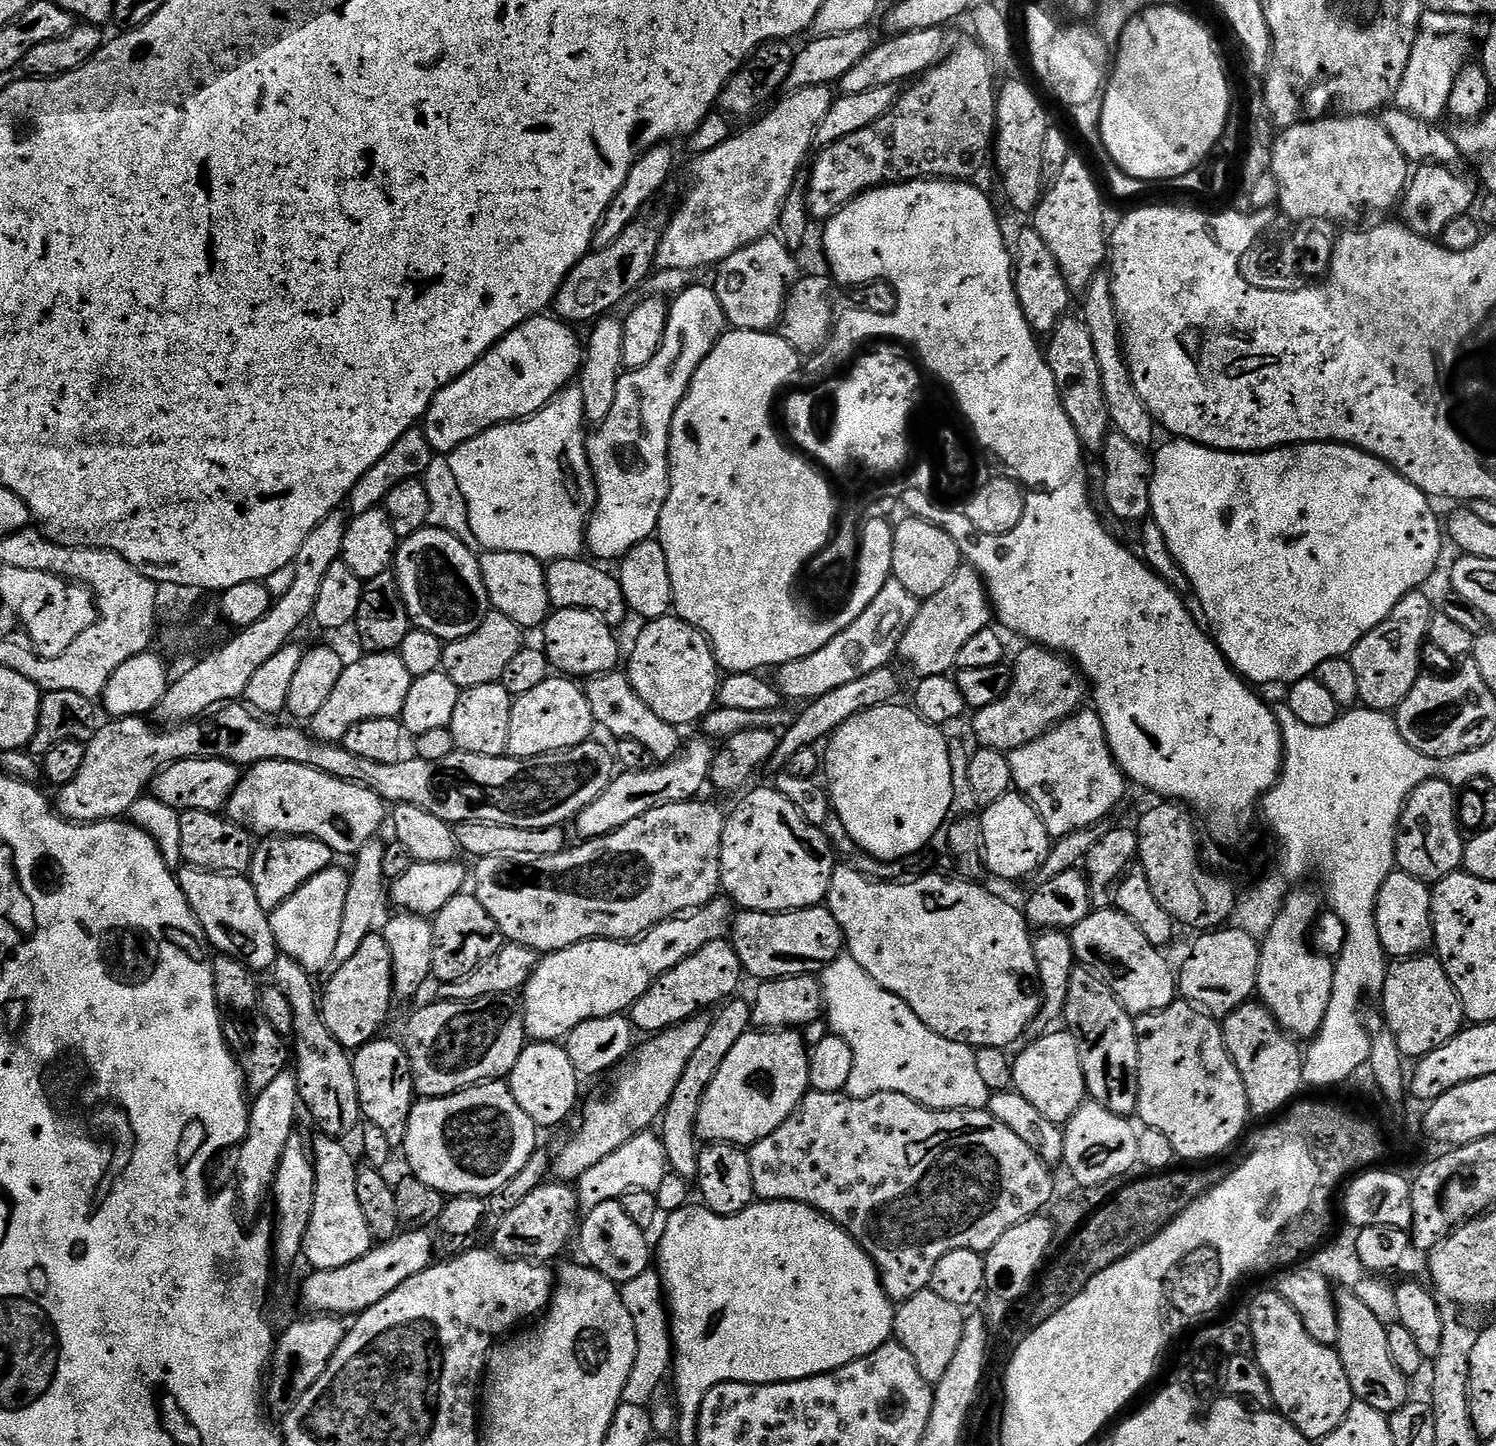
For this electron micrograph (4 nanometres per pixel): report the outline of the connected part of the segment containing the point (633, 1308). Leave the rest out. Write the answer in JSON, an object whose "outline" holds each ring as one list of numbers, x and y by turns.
{"outline":[[649,1266,645,1272,638,1274,638,1278,634,1278,634,1282,620,1288,620,1297,622,1302,626,1302,626,1310,630,1310,630,1318,634,1318,634,1334,638,1338,638,1350,634,1354,630,1378,626,1378,623,1402,648,1408,654,1390,666,1383,674,1364,670,1313,666,1307,664,1283,660,1280,659,1272]]}

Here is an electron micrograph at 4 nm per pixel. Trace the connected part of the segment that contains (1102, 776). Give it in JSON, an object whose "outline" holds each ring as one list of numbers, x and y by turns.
{"outline":[[1081,710,1067,716,1062,723,1034,738,1034,742,1026,742,1026,746,1007,753,1007,757,1015,791,1026,797,1034,806,1049,837,1059,838,1074,834,1074,830,1086,830,1090,826,1107,821,1107,816,1119,806,1120,799,1124,796,1126,777,1112,756,1100,716,1094,710]]}

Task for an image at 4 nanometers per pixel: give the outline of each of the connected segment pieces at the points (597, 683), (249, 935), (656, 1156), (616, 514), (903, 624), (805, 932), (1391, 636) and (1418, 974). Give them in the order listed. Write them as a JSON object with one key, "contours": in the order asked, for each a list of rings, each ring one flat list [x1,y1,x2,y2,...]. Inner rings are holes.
{"contours":[[[623,671,604,672,600,676,591,677,587,681,586,691,593,721,599,727,601,724,612,738,633,740,646,746,646,750,650,750,652,759,656,762,673,760,680,753,681,729,677,725,658,718,658,714,654,714,654,710,650,710,650,706,646,706,646,702,642,702,638,694,634,694,634,688,630,686,627,675]],[[187,866,181,867,175,877,209,945,219,955,234,958,257,974,267,973,276,961,278,949,274,942,274,930,270,930,268,913,258,903,251,879,244,874,207,872]],[[655,1131,639,1132,630,1142,626,1142,614,1154,602,1158,598,1166,590,1166,578,1181,578,1204,587,1210,602,1202,619,1200,632,1191,655,1193,662,1186,662,1178,669,1171,668,1159,659,1135]],[[689,283,671,301,666,334,658,354,646,366,621,375,614,407,593,431,596,433,586,440,588,461,596,480,596,507,588,517,586,548,597,561,619,561,638,542,657,535,662,506,668,497,668,439,672,419,698,366,728,327,715,287]],[[895,578,888,580,861,617,842,634,838,634,837,638,832,638,821,650,806,658,780,665,774,674,777,691,785,699,811,702,822,694,828,694,830,690,836,690,839,686,857,681,863,675,889,665,899,649,901,634,917,616,919,605,916,596,910,594,900,582]],[[827,906,799,908,793,912,737,911,732,921,730,939,740,959,741,969,747,975,749,972,756,982,819,973,845,951,844,931,838,926,838,922,834,922,834,914,830,914]],[[1417,590,1406,594,1402,598,1402,602,1398,602,1398,606,1394,606,1394,610,1390,610,1390,614,1385,620,1378,622,1378,626,1374,626,1374,630,1367,632,1352,647,1350,659,1354,666,1354,675,1358,678,1359,703,1363,707,1389,714,1395,713,1396,707,1402,702,1402,698,1406,698,1406,694,1410,692,1414,682,1420,679,1422,675,1420,651,1426,648,1428,627,1434,615,1434,607,1432,608,1431,602,1422,593,1423,591]],[[1434,954,1396,958,1388,965,1384,979,1382,1015,1404,1058,1419,1058,1446,1046,1465,1027,1464,1007]]]}

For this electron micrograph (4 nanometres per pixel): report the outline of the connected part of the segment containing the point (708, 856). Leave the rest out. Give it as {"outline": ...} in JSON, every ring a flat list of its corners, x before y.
{"outline":[[704,799,646,810,634,822,626,822,626,826,602,838,577,843,577,848,565,847,558,854,494,854,494,858,479,858,475,861,476,872,474,868,474,895,486,906,486,914,498,922,507,943,533,948,537,954,566,950,583,940,635,940,658,922,717,899,721,891,720,851,726,812]]}

